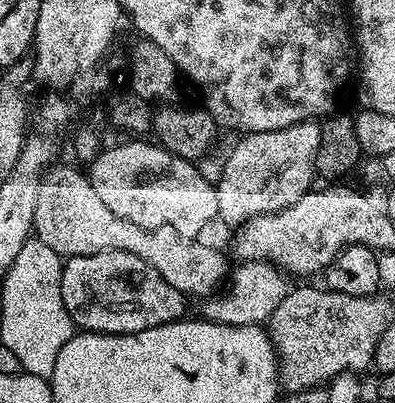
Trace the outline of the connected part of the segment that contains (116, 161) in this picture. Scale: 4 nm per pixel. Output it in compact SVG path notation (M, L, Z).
M132 140L113 148L102 149L90 161L87 175L93 188L104 204L117 216L130 220L143 229L153 230L161 226L173 226L183 236L196 239L213 220L218 217L217 194L214 183L201 174L192 161L173 155L162 145L147 140Z

